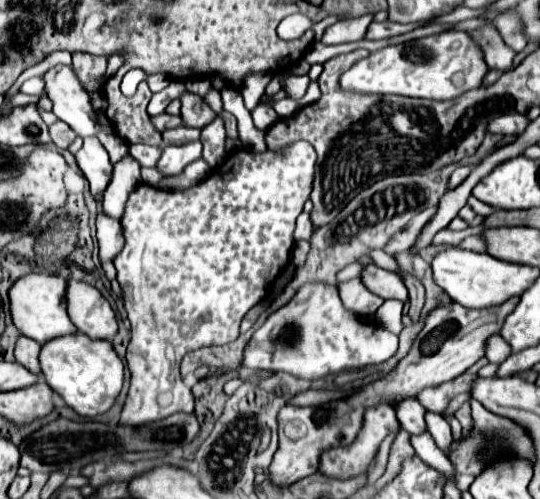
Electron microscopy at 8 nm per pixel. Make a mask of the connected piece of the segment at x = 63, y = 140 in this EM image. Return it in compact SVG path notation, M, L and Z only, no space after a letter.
M55 121L51 127L49 127L49 133L51 133L51 139L57 147L61 149L67 149L71 145L71 141L77 137L69 125L61 123L61 121Z

